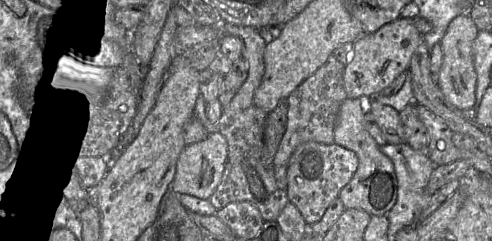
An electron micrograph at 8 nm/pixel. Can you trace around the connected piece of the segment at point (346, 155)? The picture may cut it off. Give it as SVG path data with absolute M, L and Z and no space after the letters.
M304 142L294 150L287 166L287 195L308 225L321 220L326 209L349 183L358 168L355 152L336 143Z

